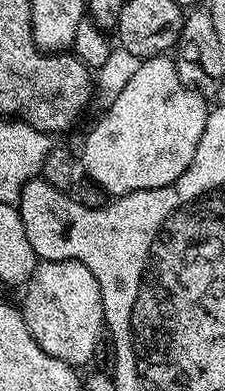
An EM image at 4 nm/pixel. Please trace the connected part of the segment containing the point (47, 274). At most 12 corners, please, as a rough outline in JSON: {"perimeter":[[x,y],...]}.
{"perimeter":[[42,259],[20,312],[48,355],[75,367],[104,333],[82,261]]}

